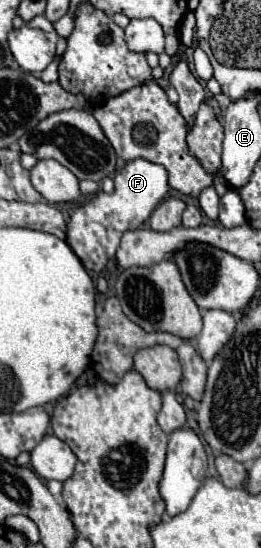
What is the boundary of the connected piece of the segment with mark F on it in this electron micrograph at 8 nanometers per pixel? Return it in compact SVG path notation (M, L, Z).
M134 159L126 163L114 177L114 193L98 191L88 203L78 207L70 215L66 243L72 247L82 265L94 273L100 273L108 259L116 255L120 237L128 229L142 227L156 205L168 195L168 175L162 165L146 159Z

